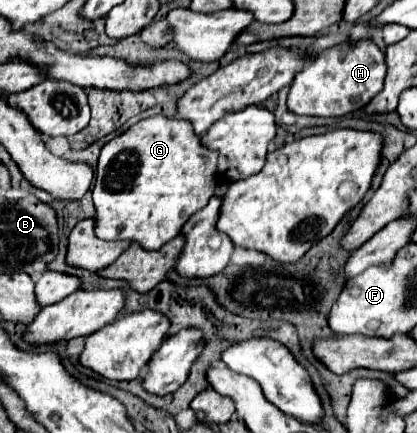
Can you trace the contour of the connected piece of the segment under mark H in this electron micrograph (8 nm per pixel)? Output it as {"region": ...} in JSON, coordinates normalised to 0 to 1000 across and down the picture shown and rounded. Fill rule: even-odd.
{"region":[[[868,95],[868,104],[849,104],[849,113],[830,113],[830,104],[801,104],[772,118],[772,132],[734,145],[734,159],[710,169],[695,196],[686,247],[710,266],[825,270],[868,252],[902,215],[911,215],[921,178],[926,141],[916,118],[892,95]]]}

